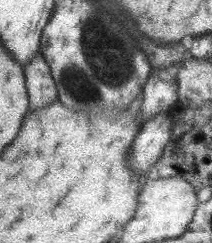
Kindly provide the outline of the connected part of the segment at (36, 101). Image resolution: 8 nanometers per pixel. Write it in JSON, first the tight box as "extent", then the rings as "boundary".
{"extent":[24,52,59,112],"boundary":[[[39,52],[39,55],[24,69],[31,112],[47,108],[50,104],[58,101],[59,93],[56,80],[53,78],[45,57],[43,57],[43,52]]]}

